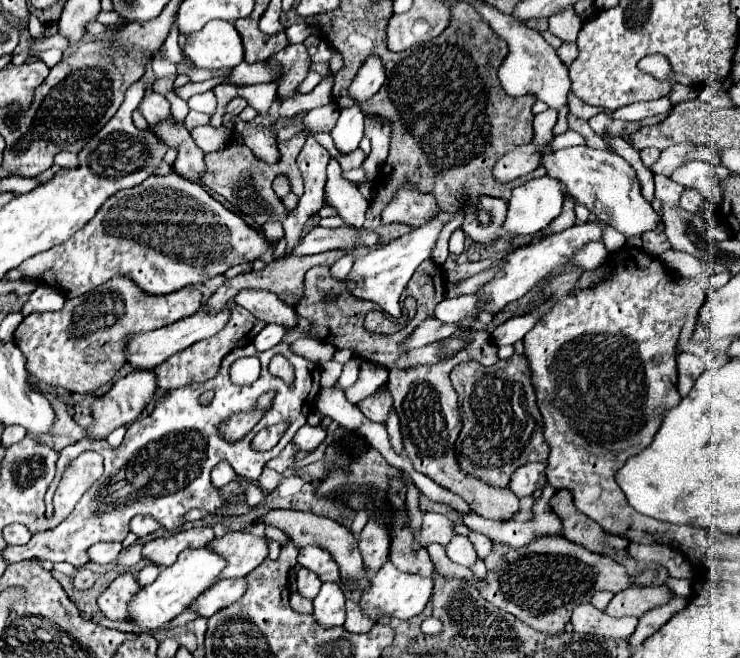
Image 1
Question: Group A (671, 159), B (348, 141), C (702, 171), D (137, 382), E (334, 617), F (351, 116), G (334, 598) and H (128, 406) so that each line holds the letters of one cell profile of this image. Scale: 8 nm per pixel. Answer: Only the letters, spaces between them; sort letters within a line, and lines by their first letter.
A
B F
C
D H
E G

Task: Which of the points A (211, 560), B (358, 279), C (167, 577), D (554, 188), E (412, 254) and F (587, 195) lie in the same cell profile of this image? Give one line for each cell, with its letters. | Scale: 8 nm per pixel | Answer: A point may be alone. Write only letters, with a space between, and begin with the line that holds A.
A C
B E
D
F

